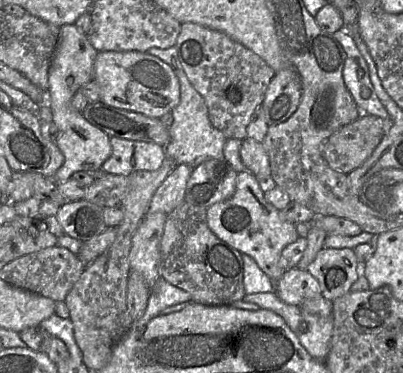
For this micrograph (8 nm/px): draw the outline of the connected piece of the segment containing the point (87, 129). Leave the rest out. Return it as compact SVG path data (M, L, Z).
M67 24L67 25L63 25L62 27L60 27L60 31L59 31L59 37L58 37L58 42L57 42L57 46L56 49L54 51L54 54L52 56L51 59L51 63L50 63L50 67L49 67L49 71L48 71L48 89L46 91L46 103L48 104L48 106L51 109L51 113L52 113L52 122L56 125L57 129L58 129L58 133L57 136L55 137L55 144L57 145L57 147L59 148L59 150L62 152L63 156L64 156L64 162L62 164L62 166L56 171L56 173L52 176L52 177L46 177L46 178L51 178L56 185L60 182L66 181L69 178L72 177L72 175L75 172L79 172L79 171L95 171L95 170L99 170L103 163L111 156L112 154L112 147L110 144L110 137L104 133L103 131L101 131L100 129L96 128L95 126L93 126L92 124L90 124L83 116L81 113L75 111L72 109L71 107L71 99L73 97L73 95L85 84L87 84L88 82L94 80L94 62L96 59L96 56L98 54L98 51L92 46L92 44L89 41L89 37L84 34L78 27L76 27L75 24Z

